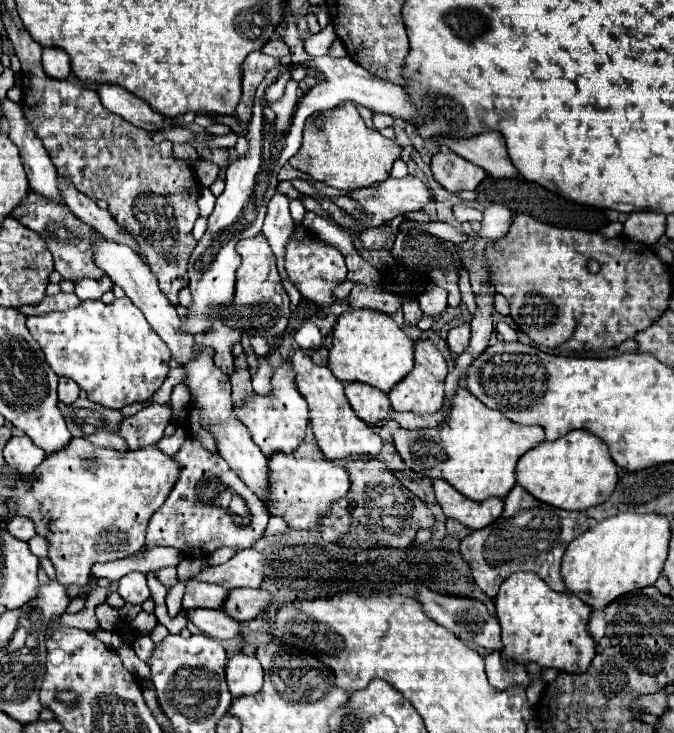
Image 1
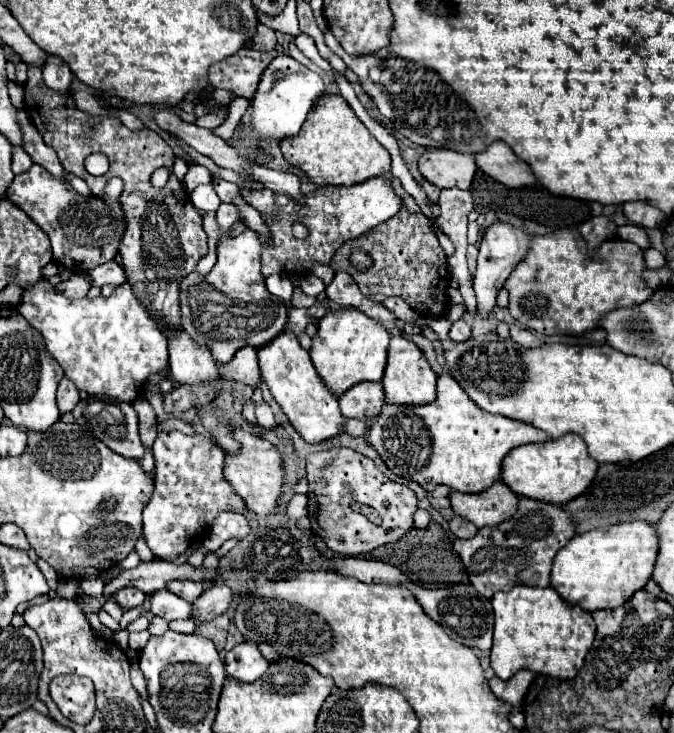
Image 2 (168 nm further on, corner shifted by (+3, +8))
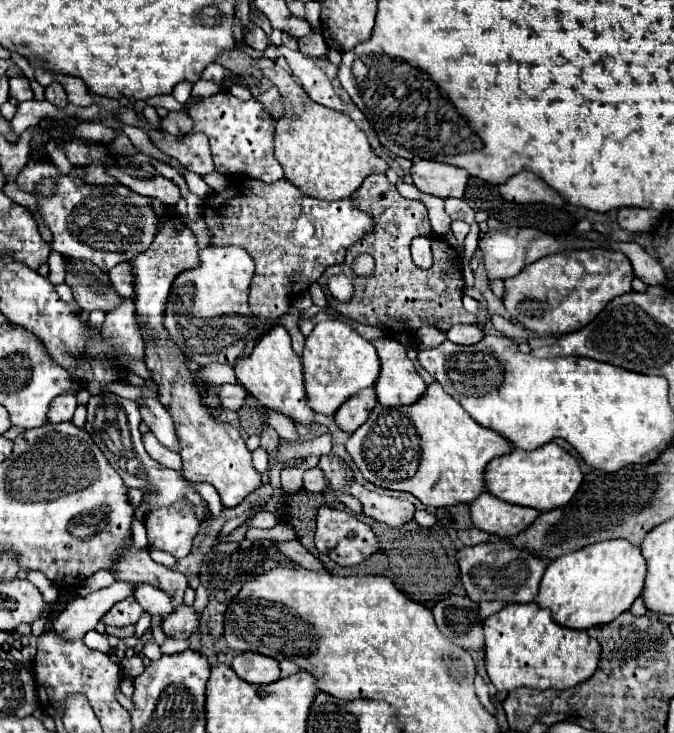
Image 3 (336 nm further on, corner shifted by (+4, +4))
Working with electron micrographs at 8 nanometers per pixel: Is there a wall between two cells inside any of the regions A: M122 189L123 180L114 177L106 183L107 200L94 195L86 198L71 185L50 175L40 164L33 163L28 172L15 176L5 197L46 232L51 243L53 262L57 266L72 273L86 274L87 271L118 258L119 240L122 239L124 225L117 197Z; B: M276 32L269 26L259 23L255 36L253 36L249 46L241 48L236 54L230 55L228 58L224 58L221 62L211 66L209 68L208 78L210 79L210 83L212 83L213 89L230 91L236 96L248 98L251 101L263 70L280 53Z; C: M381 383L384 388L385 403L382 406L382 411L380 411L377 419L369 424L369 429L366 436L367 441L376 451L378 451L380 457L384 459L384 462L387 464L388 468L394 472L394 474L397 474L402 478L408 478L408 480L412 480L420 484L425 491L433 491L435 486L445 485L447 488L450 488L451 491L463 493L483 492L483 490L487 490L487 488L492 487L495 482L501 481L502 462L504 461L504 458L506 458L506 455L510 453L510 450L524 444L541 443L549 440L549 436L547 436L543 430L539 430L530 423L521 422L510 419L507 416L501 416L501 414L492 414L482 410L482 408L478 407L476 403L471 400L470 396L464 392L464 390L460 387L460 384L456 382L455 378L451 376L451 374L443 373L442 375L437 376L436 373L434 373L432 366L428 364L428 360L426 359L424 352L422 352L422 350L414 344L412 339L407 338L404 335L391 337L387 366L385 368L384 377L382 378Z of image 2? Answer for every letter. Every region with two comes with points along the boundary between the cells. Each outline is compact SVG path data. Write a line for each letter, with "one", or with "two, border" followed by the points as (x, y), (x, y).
A: one
B: two, border (249, 46), (260, 51), (277, 49)
C: two, border (437, 376), (436, 394), (429, 403), (422, 405), (385, 403)

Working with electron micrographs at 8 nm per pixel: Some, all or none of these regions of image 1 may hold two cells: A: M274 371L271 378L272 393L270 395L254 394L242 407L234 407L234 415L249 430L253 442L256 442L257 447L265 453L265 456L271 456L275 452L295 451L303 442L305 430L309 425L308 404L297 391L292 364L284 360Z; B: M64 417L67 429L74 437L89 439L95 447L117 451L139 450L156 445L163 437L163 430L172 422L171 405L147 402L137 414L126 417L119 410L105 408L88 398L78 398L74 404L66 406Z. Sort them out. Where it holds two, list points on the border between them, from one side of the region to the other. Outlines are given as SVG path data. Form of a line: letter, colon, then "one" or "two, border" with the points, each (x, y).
A: one
B: two, border (125, 416), (121, 420), (118, 433), (125, 441), (128, 449)

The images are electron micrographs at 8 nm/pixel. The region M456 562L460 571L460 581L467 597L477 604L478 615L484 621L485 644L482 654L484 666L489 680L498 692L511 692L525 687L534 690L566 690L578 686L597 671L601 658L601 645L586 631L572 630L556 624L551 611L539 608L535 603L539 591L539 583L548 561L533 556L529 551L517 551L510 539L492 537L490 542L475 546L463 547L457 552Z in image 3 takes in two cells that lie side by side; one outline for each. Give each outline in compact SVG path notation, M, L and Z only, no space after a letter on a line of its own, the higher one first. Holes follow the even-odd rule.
M494 536L490 542L463 547L457 552L456 562L463 589L467 597L477 604L481 621L500 612L509 604L534 602L548 563L524 549L517 551L510 544L510 539Z
M537 603L509 604L503 610L489 616L484 621L485 644L482 654L484 666L489 680L498 692L511 692L517 688L525 687L534 690L566 690L578 686L597 671L601 658L601 645L587 634L586 631L572 630L556 624L551 616L551 611L539 608Z

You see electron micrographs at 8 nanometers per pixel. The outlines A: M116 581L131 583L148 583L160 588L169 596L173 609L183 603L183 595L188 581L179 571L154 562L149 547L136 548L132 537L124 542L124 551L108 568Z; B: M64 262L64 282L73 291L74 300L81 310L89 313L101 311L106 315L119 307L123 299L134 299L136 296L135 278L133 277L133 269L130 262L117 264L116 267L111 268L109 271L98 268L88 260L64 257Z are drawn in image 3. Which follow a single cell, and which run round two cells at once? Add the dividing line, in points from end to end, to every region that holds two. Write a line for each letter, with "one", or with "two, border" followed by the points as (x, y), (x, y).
A: one
B: two, border (108, 271), (110, 283), (123, 298)

